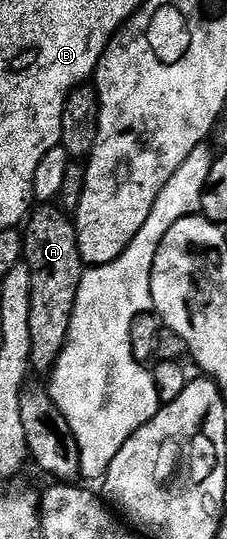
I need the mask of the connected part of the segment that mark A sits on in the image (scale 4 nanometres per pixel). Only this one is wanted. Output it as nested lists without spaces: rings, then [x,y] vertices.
[[[51,203],[38,206],[26,218],[23,238],[23,261],[33,275],[33,295],[29,307],[29,339],[31,340],[31,367],[36,374],[47,375],[54,369],[61,351],[66,347],[70,321],[73,319],[74,305],[77,303],[77,291],[85,272],[83,256],[79,253],[75,222],[62,209]]]

